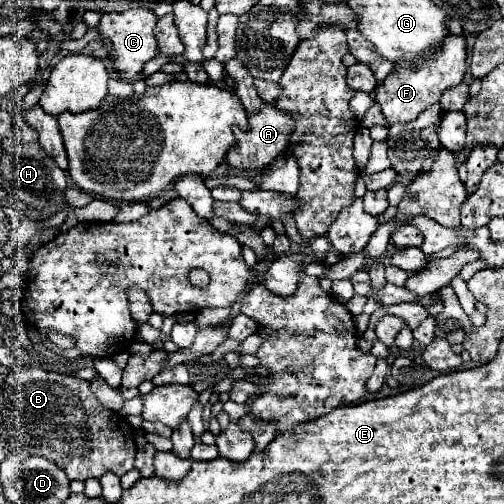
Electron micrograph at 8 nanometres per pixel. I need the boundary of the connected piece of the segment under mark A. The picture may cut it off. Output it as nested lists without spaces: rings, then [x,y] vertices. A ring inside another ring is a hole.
[[[263,102],[263,106],[251,114],[247,114],[247,130],[235,126],[235,144],[227,152],[227,162],[235,168],[265,168],[269,162],[273,162],[283,150],[289,146],[289,138],[295,130],[295,118],[289,112],[283,112],[275,108],[273,104]]]

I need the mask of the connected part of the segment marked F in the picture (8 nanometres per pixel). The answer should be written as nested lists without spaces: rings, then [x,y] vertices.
[[[449,34],[449,40],[445,40],[445,44],[441,44],[439,52],[429,56],[429,60],[421,60],[421,64],[417,64],[417,68],[409,68],[407,64],[397,64],[397,68],[389,74],[389,80],[377,84],[375,100],[381,104],[381,112],[389,126],[409,124],[409,122],[415,122],[417,116],[425,108],[435,104],[447,88],[461,84],[465,70],[467,70],[465,38]]]

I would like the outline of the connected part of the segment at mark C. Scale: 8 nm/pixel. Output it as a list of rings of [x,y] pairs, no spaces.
[[[135,8],[135,10],[125,10],[125,12],[111,12],[111,14],[103,14],[101,22],[99,22],[99,30],[105,38],[109,38],[113,42],[113,68],[119,72],[121,78],[125,80],[133,80],[133,76],[137,76],[145,62],[149,62],[153,56],[157,56],[159,46],[155,40],[155,26],[157,26],[157,16],[155,12],[147,10],[147,8]]]

